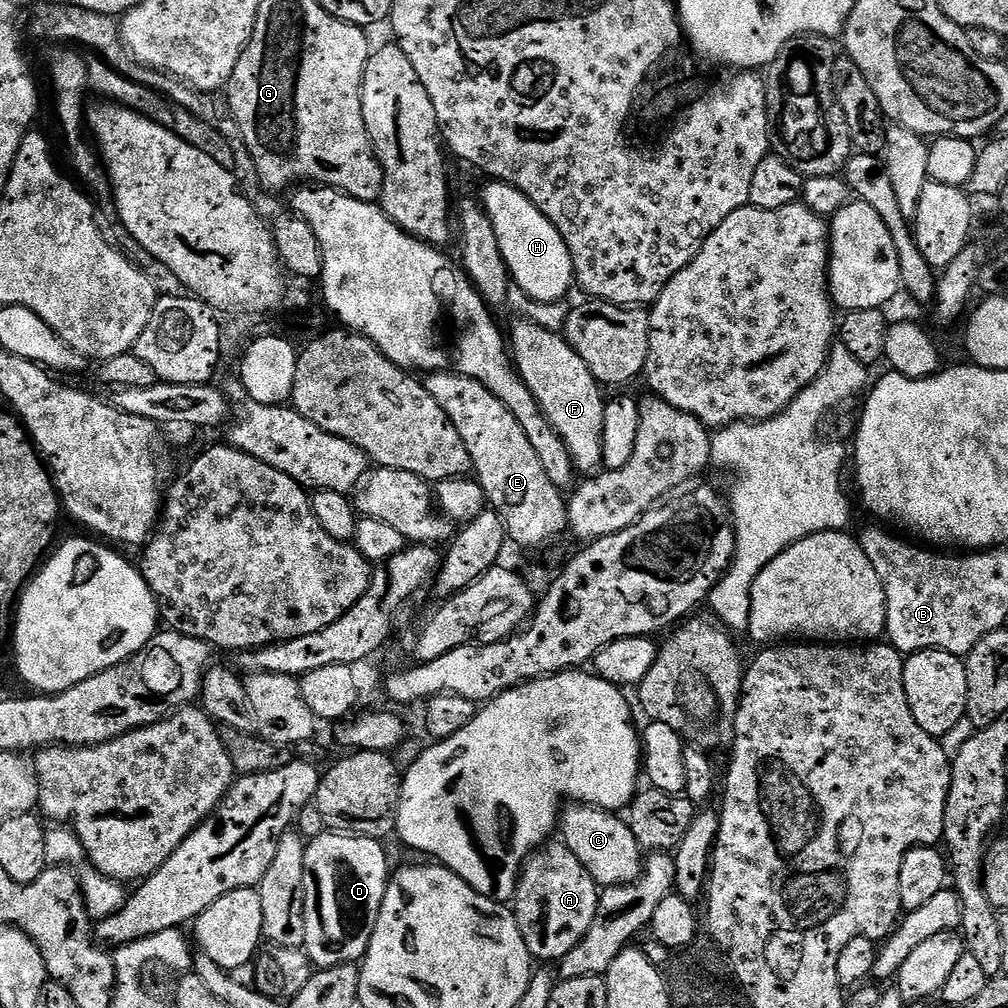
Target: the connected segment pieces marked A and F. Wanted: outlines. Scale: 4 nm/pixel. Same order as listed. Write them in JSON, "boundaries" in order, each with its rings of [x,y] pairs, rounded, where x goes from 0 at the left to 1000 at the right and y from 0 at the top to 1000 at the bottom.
{"boundaries":[[[[558,835],[539,838],[530,845],[513,872],[508,902],[518,933],[534,954],[554,954],[581,929],[595,894],[595,881],[573,851]]],[[[516,315],[508,325],[506,352],[526,391],[530,391],[534,403],[540,408],[540,414],[558,435],[568,465],[572,469],[590,469],[599,458],[597,423],[601,393],[595,390],[598,389],[596,382],[591,380],[589,371],[585,371],[585,363],[573,355],[555,328],[523,315]]]]}

